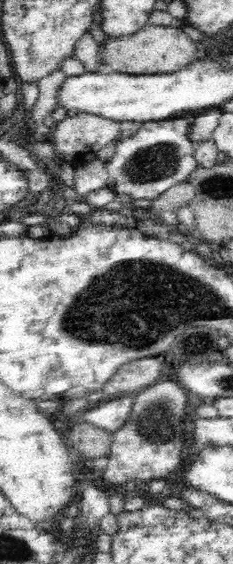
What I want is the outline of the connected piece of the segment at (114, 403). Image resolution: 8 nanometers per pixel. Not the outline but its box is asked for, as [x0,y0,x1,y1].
[76,394,134,432]

